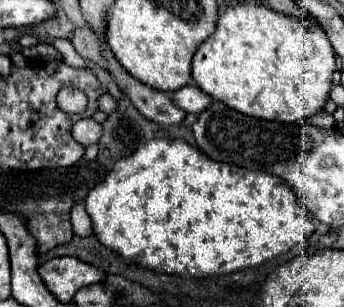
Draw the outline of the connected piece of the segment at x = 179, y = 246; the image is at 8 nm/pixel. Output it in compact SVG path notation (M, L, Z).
M152 139L140 145L132 155L116 161L108 177L88 193L84 207L92 219L94 235L104 247L146 269L196 279L258 267L304 243L314 233L310 217L282 179L218 163L178 139Z

